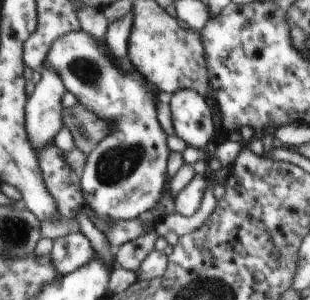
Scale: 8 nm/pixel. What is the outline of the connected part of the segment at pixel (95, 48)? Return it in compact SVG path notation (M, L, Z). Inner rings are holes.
M77 30L59 37L49 53L44 65L49 65L65 83L67 91L75 95L77 101L95 113L99 119L110 125L111 131L88 153L84 170L81 173L81 190L85 204L105 222L134 220L147 210L153 210L156 202L165 189L167 179L167 163L172 154L167 145L167 133L159 123L160 111L157 110L159 92L147 87L147 79L134 68L125 71L117 67L111 59L115 55L109 51L105 41L95 41L89 33Z

